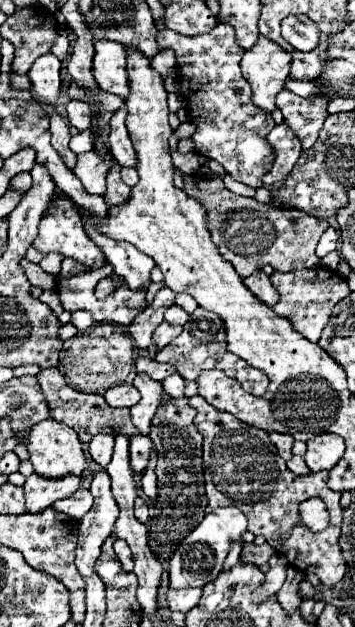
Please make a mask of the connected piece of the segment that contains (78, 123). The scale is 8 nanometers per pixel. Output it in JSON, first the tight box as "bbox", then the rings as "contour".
{"bbox":[67,101,91,131],"contour":[[[69,101],[67,103],[67,119],[73,127],[77,127],[79,131],[89,129],[89,117],[91,117],[91,109],[89,103],[85,101]]]}

